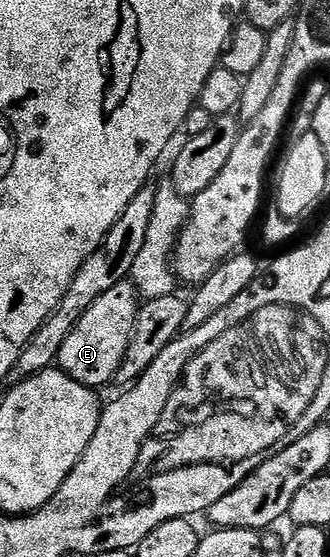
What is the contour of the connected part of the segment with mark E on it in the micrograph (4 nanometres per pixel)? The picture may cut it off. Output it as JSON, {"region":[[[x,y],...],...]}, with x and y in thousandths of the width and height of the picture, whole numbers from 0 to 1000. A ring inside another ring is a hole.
{"region":[[[391,503],[315,524],[315,531],[303,531],[255,567],[242,567],[242,582],[206,596],[206,610],[194,610],[194,625],[182,625],[176,634],[173,662],[276,697],[309,697],[318,686],[342,688],[376,646],[376,632],[388,632],[388,610],[400,610],[421,548],[418,524]]]}

